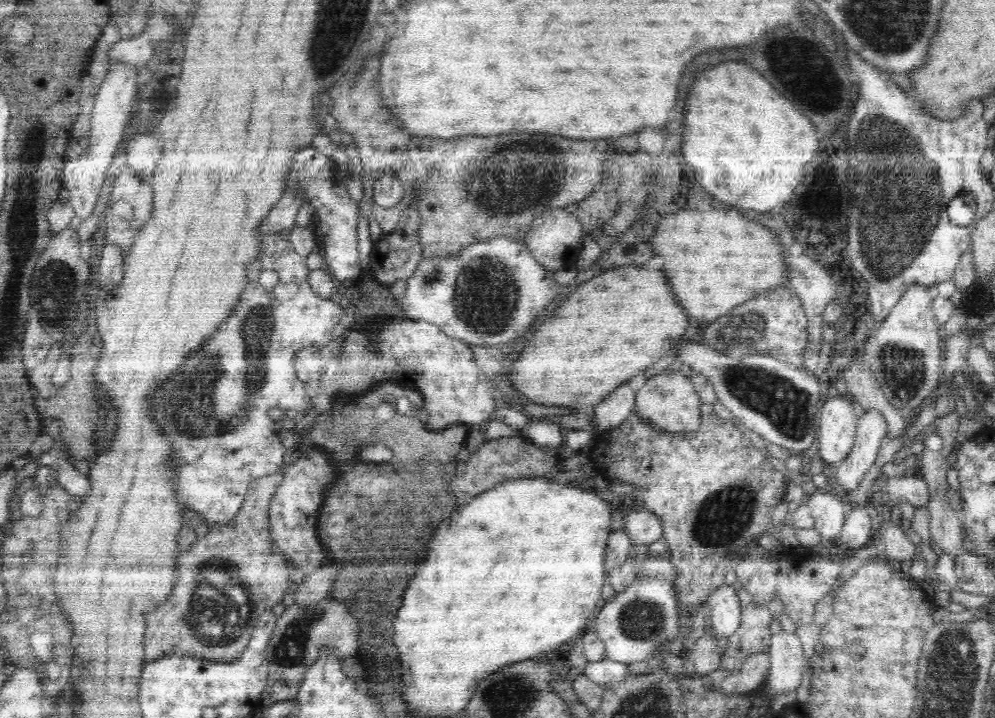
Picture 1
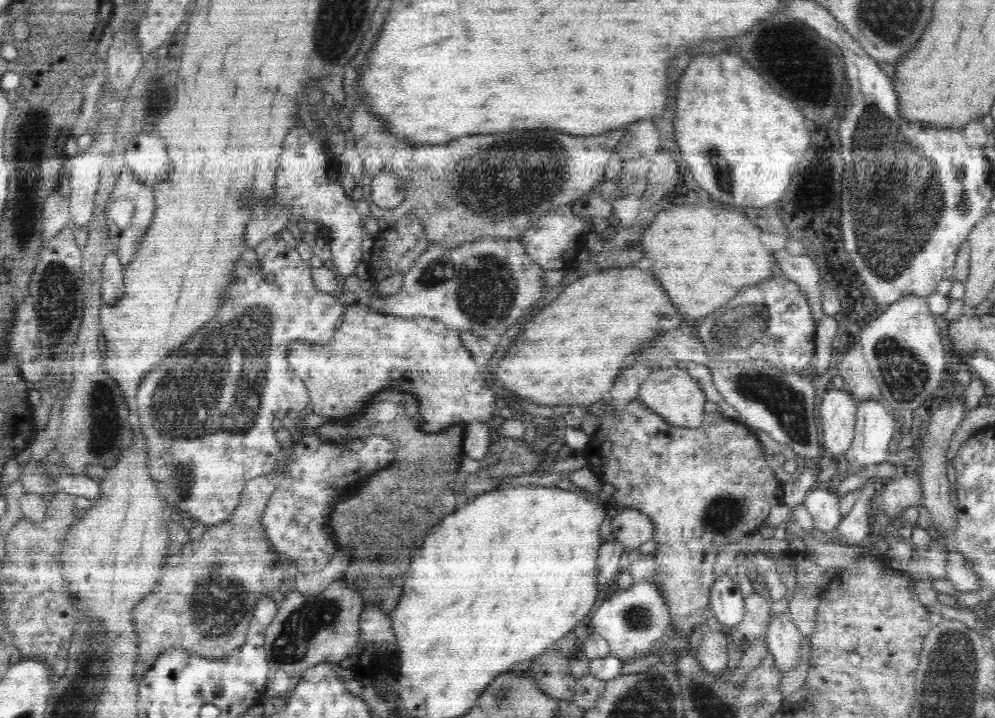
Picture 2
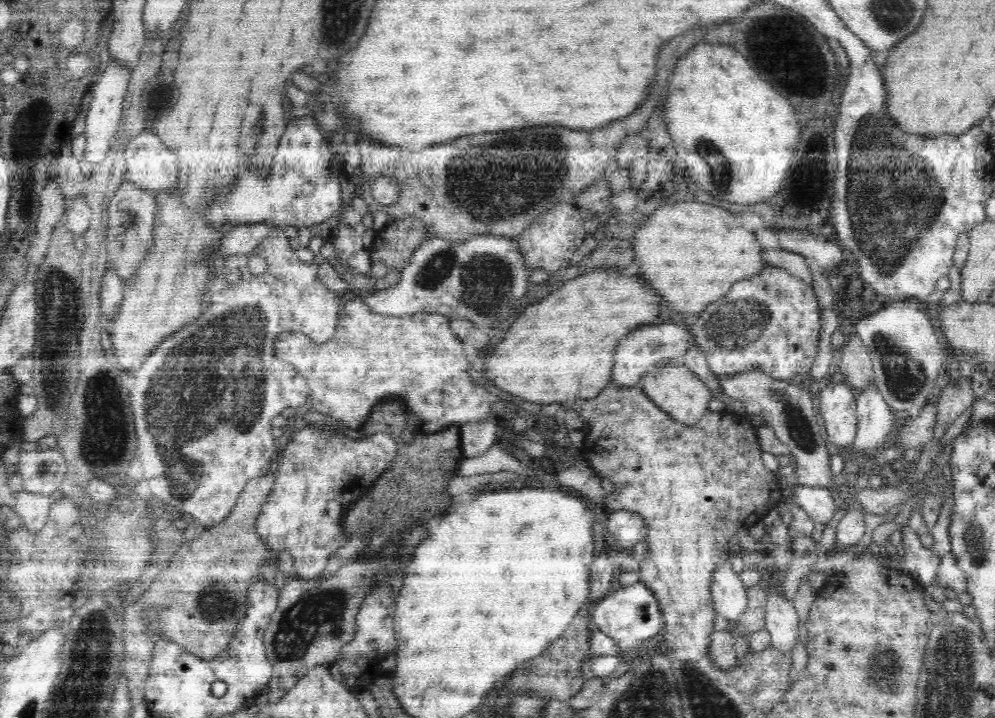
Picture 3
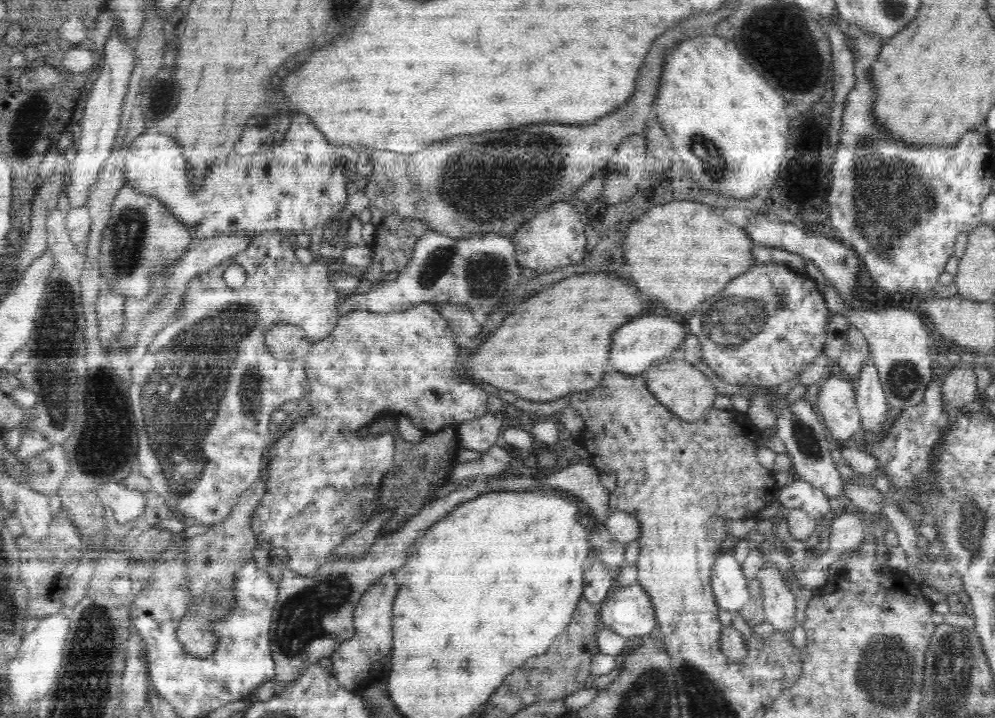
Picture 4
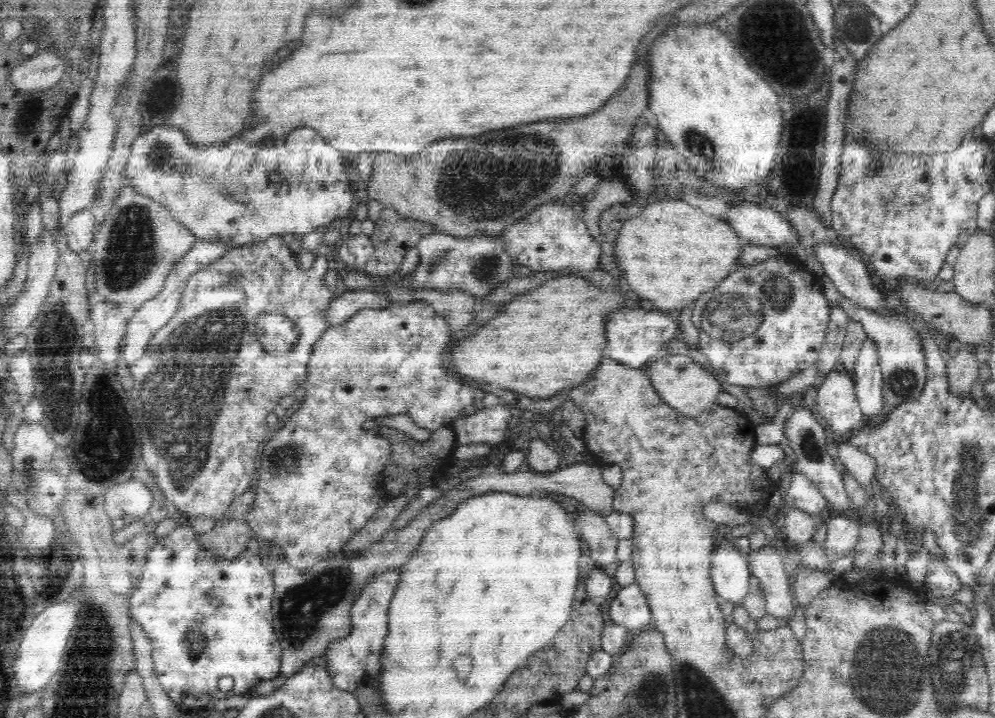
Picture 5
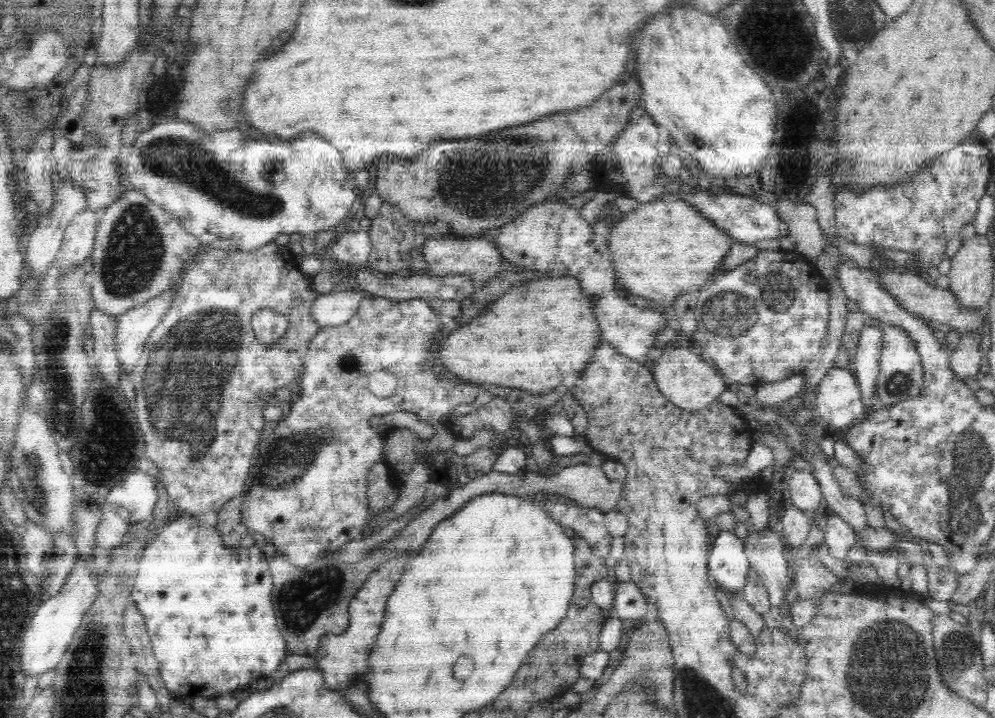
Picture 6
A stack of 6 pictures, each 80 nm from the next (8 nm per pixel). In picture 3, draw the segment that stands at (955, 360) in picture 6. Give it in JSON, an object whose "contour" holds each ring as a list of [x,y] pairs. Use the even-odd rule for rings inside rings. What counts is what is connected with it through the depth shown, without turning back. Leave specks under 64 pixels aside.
{"contour":[[[962,378],[960,384],[950,384],[942,394],[939,395],[937,413],[935,418],[935,429],[930,443],[940,442],[940,438],[944,436],[946,428],[960,416],[964,414],[968,408],[973,405],[973,392],[971,389],[971,380]]]}

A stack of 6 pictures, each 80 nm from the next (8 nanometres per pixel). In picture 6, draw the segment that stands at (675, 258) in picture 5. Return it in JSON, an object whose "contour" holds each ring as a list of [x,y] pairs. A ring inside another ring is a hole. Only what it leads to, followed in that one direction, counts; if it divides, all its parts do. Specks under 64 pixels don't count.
{"contour":[[[656,198],[650,203],[641,203],[629,216],[612,216],[608,248],[624,288],[636,296],[654,300],[655,308],[658,308],[656,302],[660,306],[672,306],[676,298],[682,296],[680,292],[692,292],[708,282],[711,284],[720,273],[722,260],[734,243],[728,233],[682,199]],[[622,218],[626,222],[622,222],[614,234],[614,222]]]}

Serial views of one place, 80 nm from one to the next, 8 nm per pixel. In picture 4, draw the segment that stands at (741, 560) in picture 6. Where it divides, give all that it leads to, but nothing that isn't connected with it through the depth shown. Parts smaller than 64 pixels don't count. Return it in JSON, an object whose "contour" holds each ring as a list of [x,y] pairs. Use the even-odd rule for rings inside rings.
{"contour":[[[733,549],[722,550],[714,562],[711,586],[717,605],[729,614],[739,614],[750,601],[748,580],[735,559]]]}

